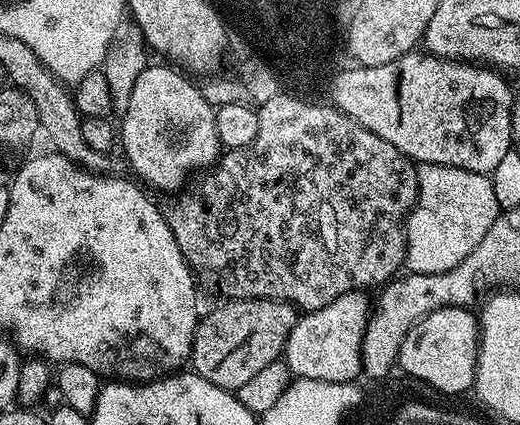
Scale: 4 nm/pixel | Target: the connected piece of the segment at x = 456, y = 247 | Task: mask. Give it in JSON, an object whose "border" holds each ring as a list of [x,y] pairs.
{"border":[[[420,163],[416,170],[419,198],[404,227],[407,240],[405,266],[410,273],[433,275],[456,267],[481,242],[501,209],[486,174],[429,163]]]}

